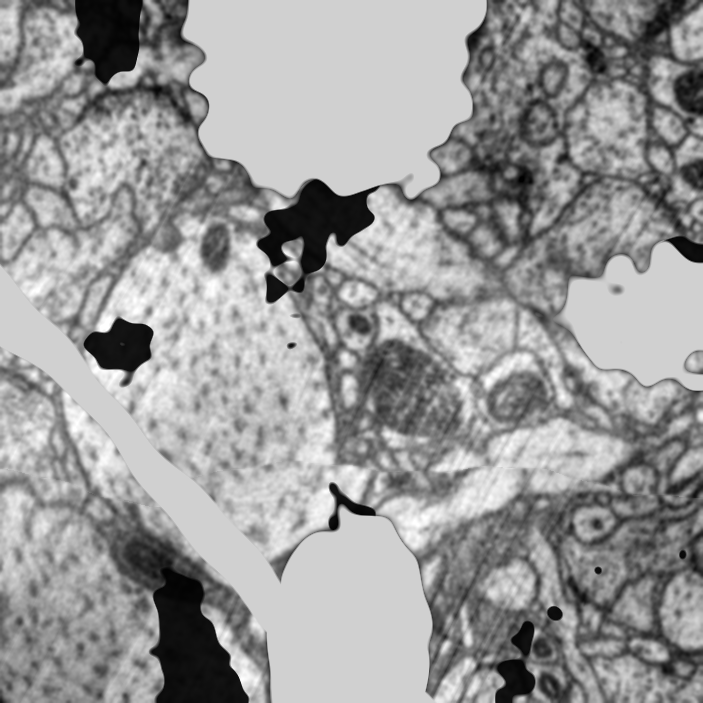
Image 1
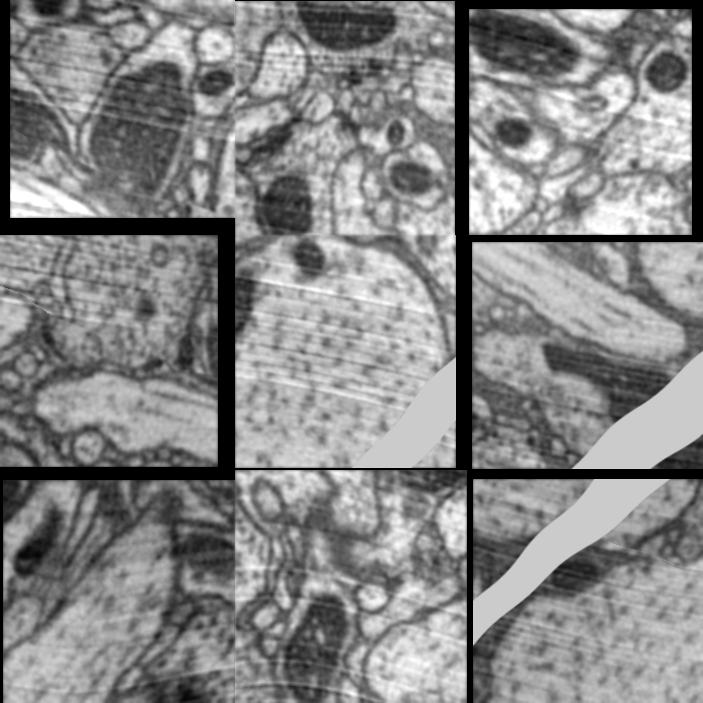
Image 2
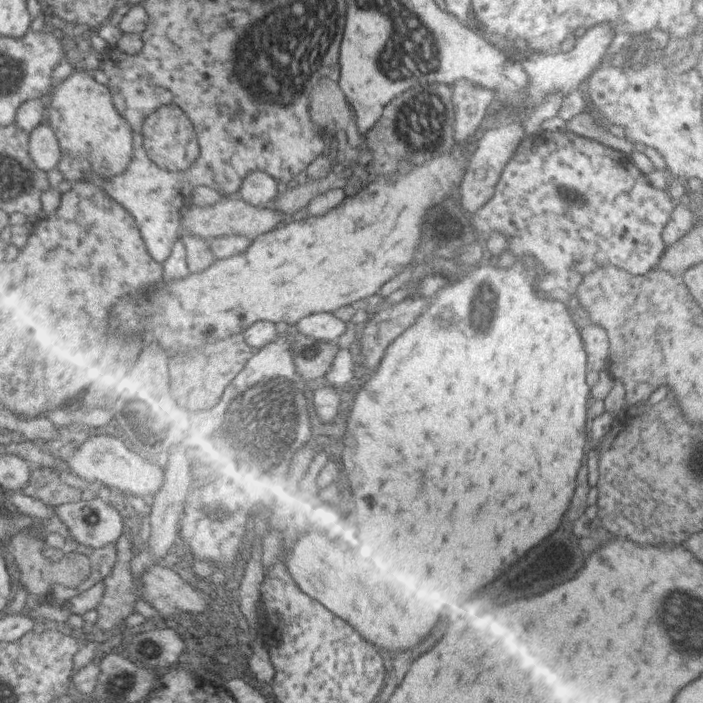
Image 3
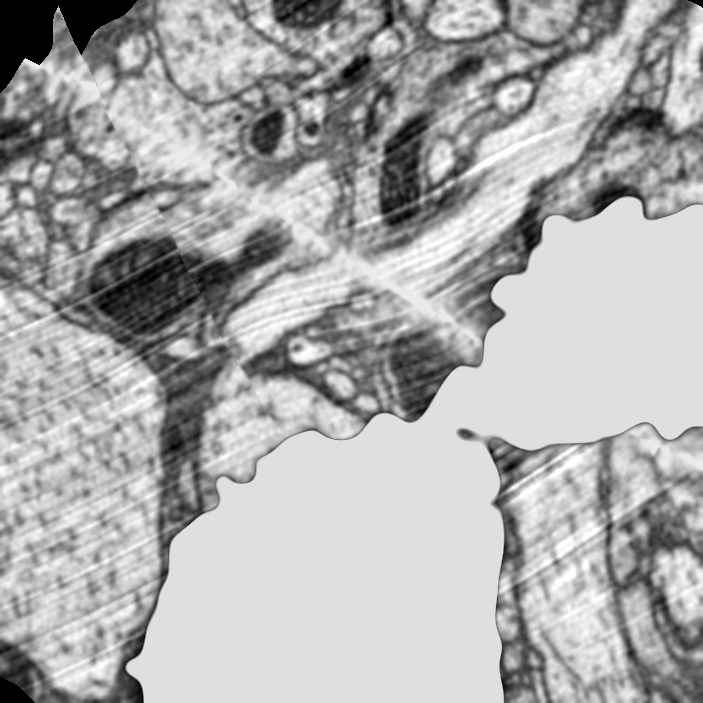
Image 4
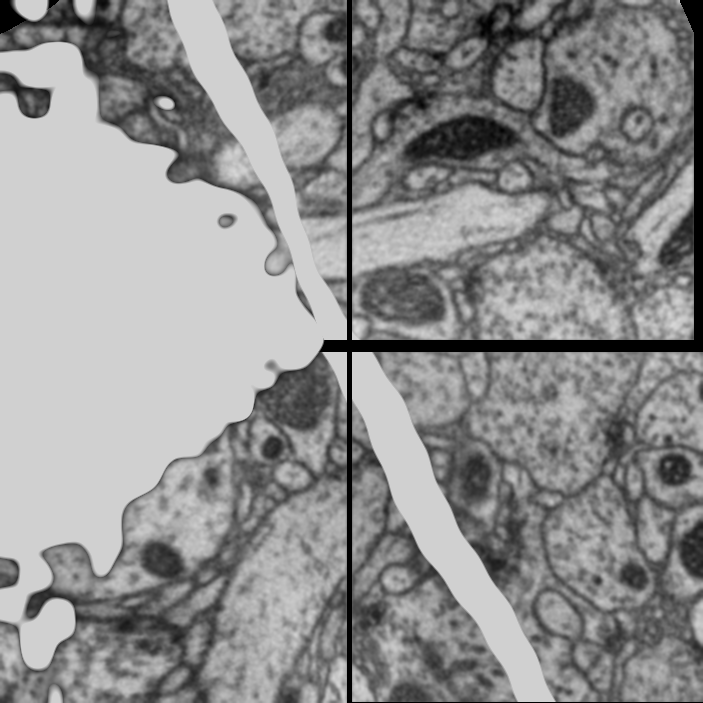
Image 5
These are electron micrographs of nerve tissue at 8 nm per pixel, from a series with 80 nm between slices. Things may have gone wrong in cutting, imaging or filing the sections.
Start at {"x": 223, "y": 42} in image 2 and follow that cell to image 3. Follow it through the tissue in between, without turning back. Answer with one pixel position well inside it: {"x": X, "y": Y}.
{"x": 321, "y": 325}

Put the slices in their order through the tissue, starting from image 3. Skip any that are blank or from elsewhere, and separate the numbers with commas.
3, 1, 5, 2, 4

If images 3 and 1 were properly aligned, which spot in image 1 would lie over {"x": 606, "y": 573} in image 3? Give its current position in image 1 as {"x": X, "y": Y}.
{"x": 78, "y": 567}

